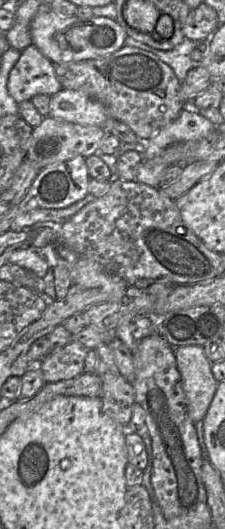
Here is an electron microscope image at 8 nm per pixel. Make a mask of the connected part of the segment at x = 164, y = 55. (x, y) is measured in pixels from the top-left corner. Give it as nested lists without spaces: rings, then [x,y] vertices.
[[[130,36],[125,39],[125,45],[140,48],[155,54],[160,60],[169,65],[180,82],[184,81],[188,72],[195,66],[191,53],[200,41],[185,38],[172,50],[158,50]]]

